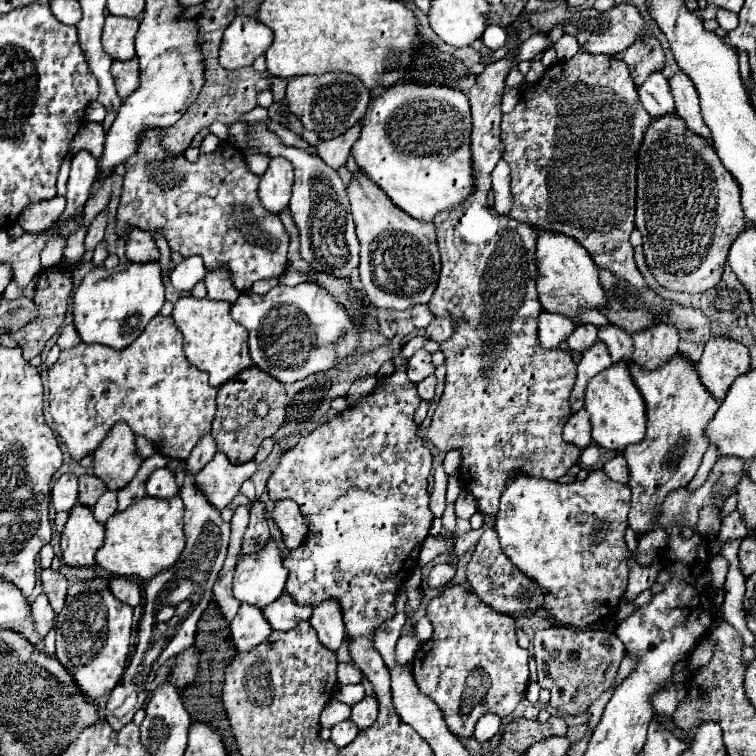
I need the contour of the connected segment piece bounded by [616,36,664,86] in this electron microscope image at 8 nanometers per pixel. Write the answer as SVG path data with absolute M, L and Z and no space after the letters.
M644 36L636 40L628 50L616 54L616 58L626 62L636 86L642 84L650 72L662 70L664 66L664 50L660 42L652 36Z

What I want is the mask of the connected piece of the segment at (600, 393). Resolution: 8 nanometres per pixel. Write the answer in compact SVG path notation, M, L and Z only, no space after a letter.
M614 362L608 370L598 372L598 376L588 382L584 408L590 414L592 438L598 446L622 452L628 444L642 442L646 434L646 408L624 362Z

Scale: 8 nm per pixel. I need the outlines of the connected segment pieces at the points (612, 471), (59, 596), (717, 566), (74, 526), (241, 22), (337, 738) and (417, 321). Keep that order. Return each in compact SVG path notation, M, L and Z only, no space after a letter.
M618 454L618 456L612 458L612 460L608 460L608 462L604 464L604 472L606 472L612 480L616 480L616 482L622 482L622 484L628 482L628 466L626 466L626 460L624 460L622 454Z
M46 568L40 572L40 580L42 580L42 590L44 594L50 598L50 604L54 608L54 612L58 614L62 610L64 598L66 598L66 590L68 590L68 580L60 570L52 570Z
M714 556L708 564L708 570L710 570L710 584L712 588L722 588L724 582L726 582L726 574L728 574L728 560L724 560L722 556Z
M76 502L70 510L68 522L62 530L62 560L70 566L94 566L94 552L102 546L104 542L104 526L100 522L96 522L96 518L92 516L92 510L88 506L82 506L80 502Z
M236 16L222 36L220 66L228 72L252 66L252 62L270 48L272 40L272 30L260 20Z
M344 720L344 722L336 724L336 726L332 726L332 736L330 736L330 740L332 740L338 748L344 748L344 746L348 746L348 744L356 738L358 732L360 732L360 730L356 728L356 724L352 724L350 720Z
M418 304L412 308L412 322L416 328L426 328L432 322L432 312L426 308L426 304Z

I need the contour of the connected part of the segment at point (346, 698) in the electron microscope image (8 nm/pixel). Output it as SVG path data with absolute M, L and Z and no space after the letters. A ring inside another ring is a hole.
M356 684L356 686L338 686L338 690L336 690L334 696L340 698L340 702L344 702L344 704L354 706L354 704L360 702L366 694L364 694L362 684Z

